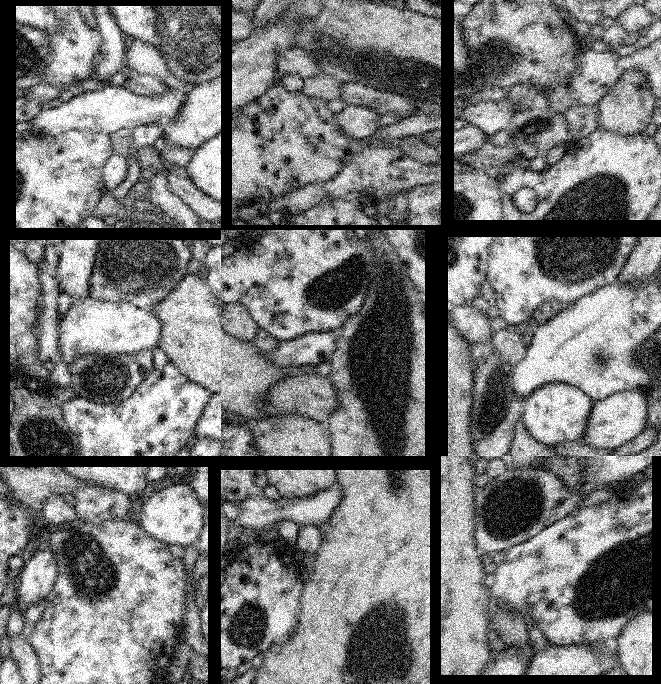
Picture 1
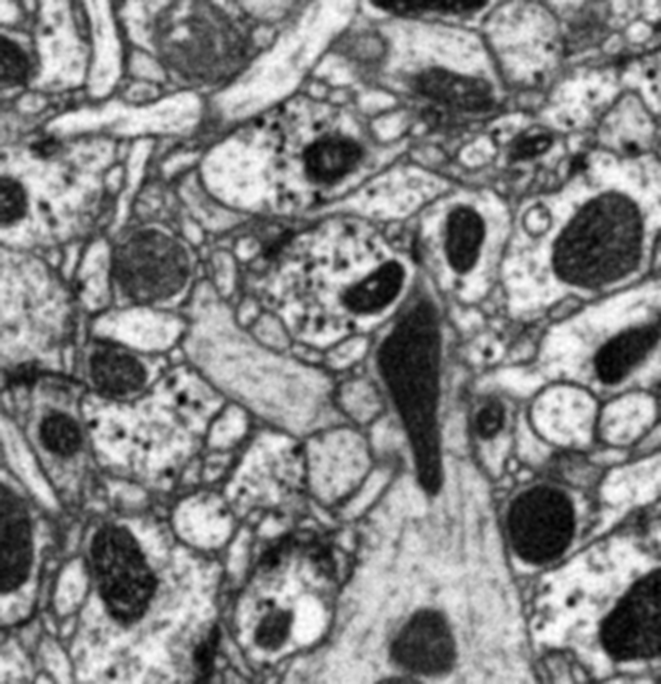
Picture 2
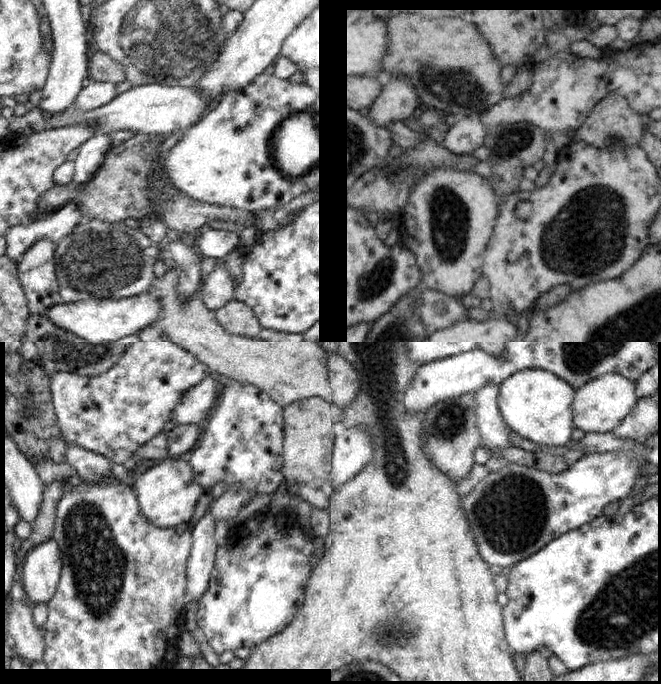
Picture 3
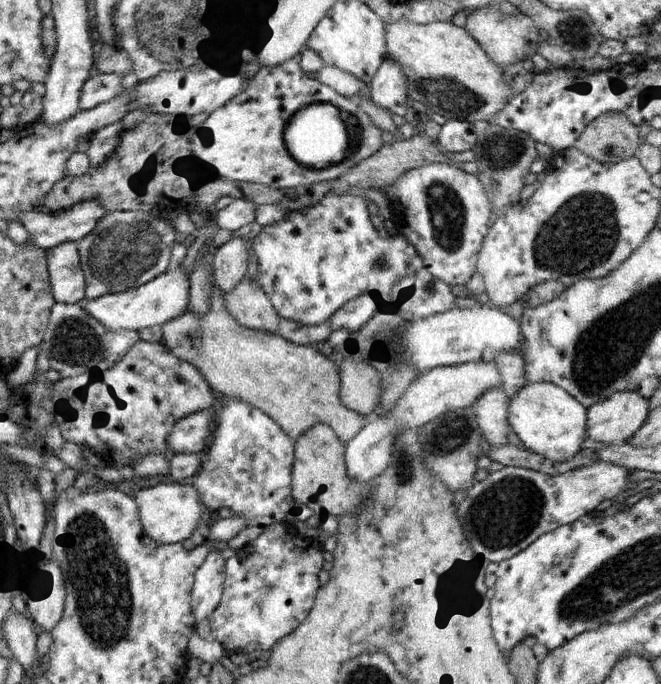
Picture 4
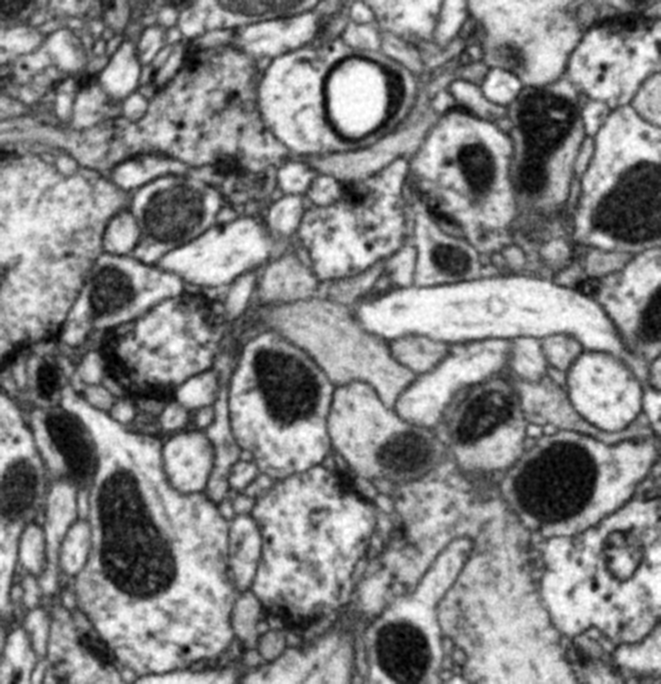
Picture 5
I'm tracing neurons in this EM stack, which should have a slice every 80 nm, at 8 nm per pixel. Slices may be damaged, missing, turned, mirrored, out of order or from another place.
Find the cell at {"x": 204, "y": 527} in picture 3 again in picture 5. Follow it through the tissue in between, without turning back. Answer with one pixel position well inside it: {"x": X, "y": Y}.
{"x": 246, "y": 539}

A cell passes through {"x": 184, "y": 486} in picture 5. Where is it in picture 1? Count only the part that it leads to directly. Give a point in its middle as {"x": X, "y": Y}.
{"x": 174, "y": 516}

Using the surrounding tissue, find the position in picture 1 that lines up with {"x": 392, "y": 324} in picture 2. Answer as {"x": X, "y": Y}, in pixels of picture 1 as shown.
{"x": 360, "y": 319}

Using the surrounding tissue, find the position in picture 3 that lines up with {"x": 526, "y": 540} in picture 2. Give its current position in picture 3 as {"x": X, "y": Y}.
{"x": 498, "y": 529}

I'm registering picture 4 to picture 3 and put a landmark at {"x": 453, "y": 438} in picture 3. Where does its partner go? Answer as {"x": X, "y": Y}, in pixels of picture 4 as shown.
{"x": 460, "y": 440}

